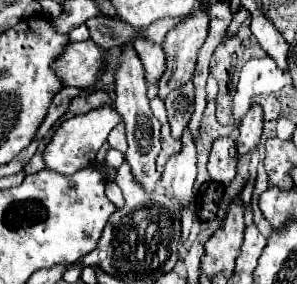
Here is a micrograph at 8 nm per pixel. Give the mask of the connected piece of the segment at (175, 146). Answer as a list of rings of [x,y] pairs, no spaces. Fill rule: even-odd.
[[[164,124],[164,126],[162,126],[162,150],[160,150],[160,154],[158,154],[158,168],[162,170],[162,168],[166,166],[166,162],[170,160],[170,156],[178,154],[180,150],[182,150],[182,142],[180,142],[180,140],[174,140],[174,138],[170,136],[170,126]]]

